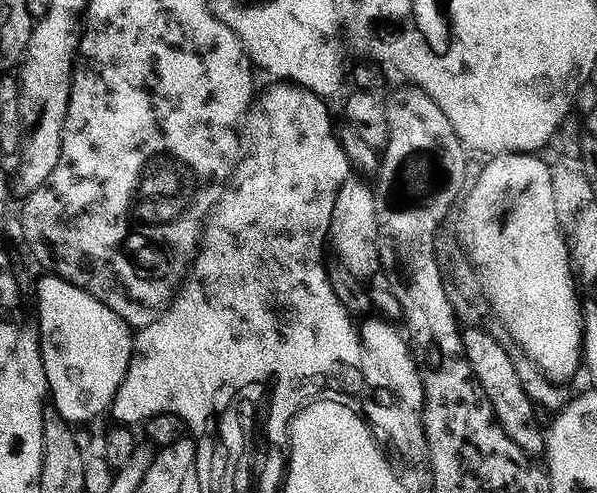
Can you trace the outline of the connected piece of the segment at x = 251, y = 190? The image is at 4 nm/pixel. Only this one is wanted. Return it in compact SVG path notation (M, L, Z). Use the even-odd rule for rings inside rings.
M277 80L272 84L274 86L269 86L262 94L260 91L256 95L247 115L248 146L233 171L231 185L219 203L215 214L217 226L210 227L207 239L200 247L185 281L173 295L172 302L153 317L151 324L136 331L129 367L113 397L111 415L113 414L114 423L134 424L133 422L141 422L144 418L153 418L156 414L174 414L177 420L184 423L192 414L192 401L197 398L197 394L201 394L201 398L205 398L205 394L213 398L213 390L221 390L221 386L225 386L225 390L229 390L229 386L253 386L253 390L261 390L261 386L265 386L265 390L269 390L269 386L277 386L277 390L297 390L297 398L305 402L305 394L309 394L309 390L305 390L305 386L309 386L309 378L313 378L313 374L321 370L321 362L325 362L327 368L332 368L333 350L362 350L358 327L355 322L353 326L354 319L339 302L339 297L335 296L329 279L330 267L325 266L325 237L329 232L331 234L331 227L334 225L337 193L351 174L349 160L340 146L340 140L335 133L335 123L333 124L333 118L329 115L330 103L315 92L293 82ZM245 378L261 378L261 382L245 382Z

